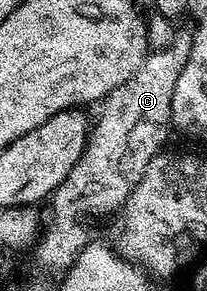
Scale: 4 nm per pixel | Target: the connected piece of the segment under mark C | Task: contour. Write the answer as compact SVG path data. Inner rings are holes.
M178 34L172 39L170 46L157 52L149 51L136 75L131 76L122 86L118 86L118 90L104 97L102 101L104 109L91 125L82 158L78 158L74 170L70 170L70 174L66 174L66 178L52 191L50 203L47 205L48 216L46 212L42 231L34 245L36 264L42 271L63 274L72 267L80 251L90 243L88 228L80 220L86 219L87 216L104 216L112 211L115 213L123 208L126 198L134 190L142 174L146 174L146 166L150 166L152 159L167 145L164 143L168 140L168 128L173 127L171 103L174 86L177 85L178 76L186 66L191 44L191 35Z

